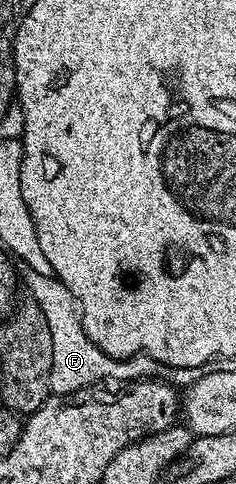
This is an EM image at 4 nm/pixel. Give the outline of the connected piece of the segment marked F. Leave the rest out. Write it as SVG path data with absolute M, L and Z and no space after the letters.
M26 269L24 273L24 289L25 292L26 289L30 292L30 294L28 294L29 300L34 301L36 307L40 307L40 311L44 311L44 319L48 319L48 331L52 331L51 394L75 393L84 387L99 383L121 383L123 381L141 381L143 379L167 381L168 384L185 391L204 374L203 367L168 367L164 363L152 359L152 355L148 355L147 353L137 353L131 357L119 359L110 357L104 351L100 351L100 347L96 347L96 343L92 343L92 339L88 339L88 335L84 331L84 327L82 326L82 314L78 307L78 301L72 295L72 291L68 291L68 287L64 287L64 283L53 275L45 277L32 269Z

